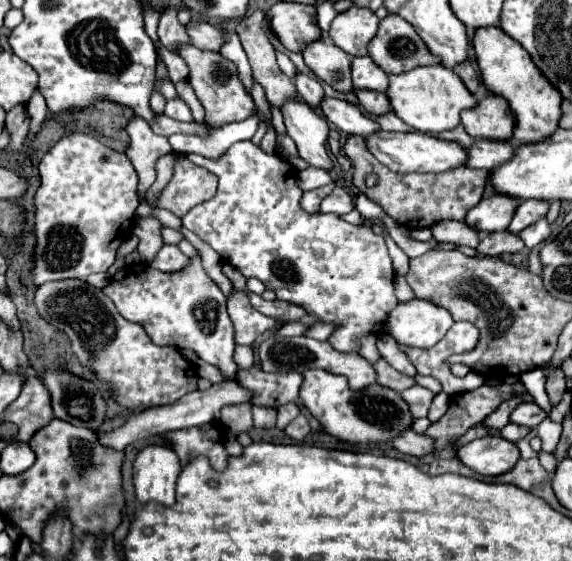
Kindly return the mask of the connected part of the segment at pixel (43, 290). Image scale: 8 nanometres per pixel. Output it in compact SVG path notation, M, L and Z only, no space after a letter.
M70 278L46 282L38 286L34 306L48 324L66 332L78 360L110 384L118 404L132 410L150 408L158 404L172 404L172 400L178 400L180 394L196 390L198 376L194 364L186 362L176 348L152 344L140 324L126 322L114 302L86 280Z

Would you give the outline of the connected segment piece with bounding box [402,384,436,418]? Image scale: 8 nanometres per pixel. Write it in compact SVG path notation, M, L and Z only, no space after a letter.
M418 384L402 392L402 398L406 402L410 402L410 408L412 408L412 412L414 412L416 418L422 418L422 416L428 414L428 408L430 408L434 396L436 396L434 392L430 392L428 388L422 388Z

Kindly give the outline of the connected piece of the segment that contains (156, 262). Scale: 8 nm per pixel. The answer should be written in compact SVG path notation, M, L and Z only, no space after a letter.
M164 244L150 266L162 272L176 272L178 268L184 268L186 264L188 264L188 256L184 256L178 246Z

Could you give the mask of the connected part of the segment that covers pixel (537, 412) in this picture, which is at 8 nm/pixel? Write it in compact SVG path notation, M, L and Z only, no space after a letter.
M518 404L510 414L510 422L518 424L518 426L536 428L544 416L546 416L546 412L538 404Z

